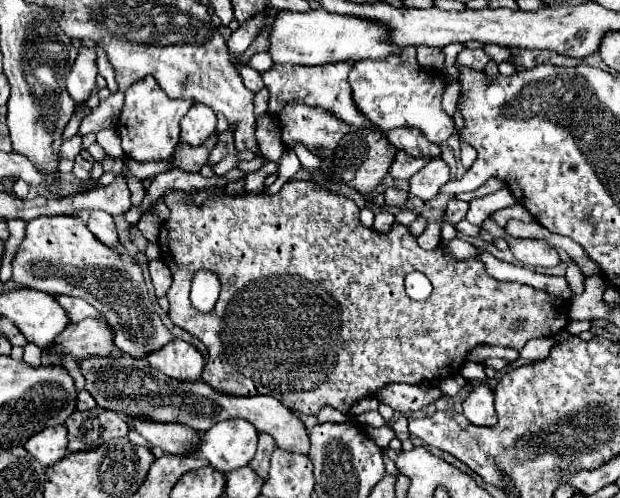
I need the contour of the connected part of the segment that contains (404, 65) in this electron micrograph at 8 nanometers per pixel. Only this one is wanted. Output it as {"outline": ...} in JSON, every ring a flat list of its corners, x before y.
{"outline":[[405,46,399,54,383,58,383,62,355,62,349,72,349,84,359,112,383,132,393,128,417,128,433,144,445,142,455,132,451,116,441,106,445,82,435,72,429,74,419,66,415,46]]}

